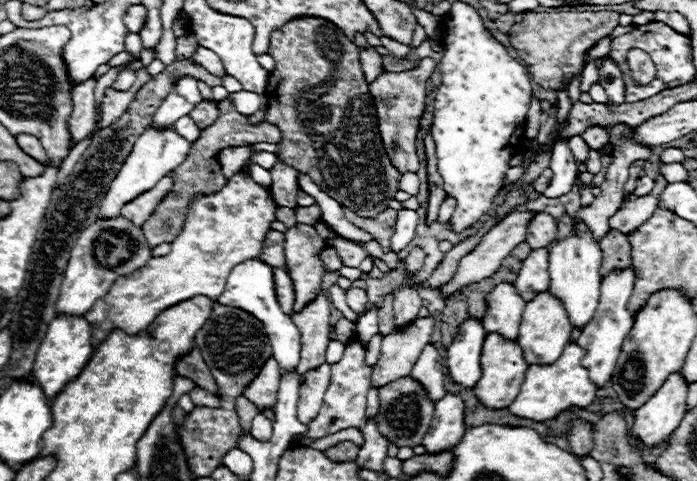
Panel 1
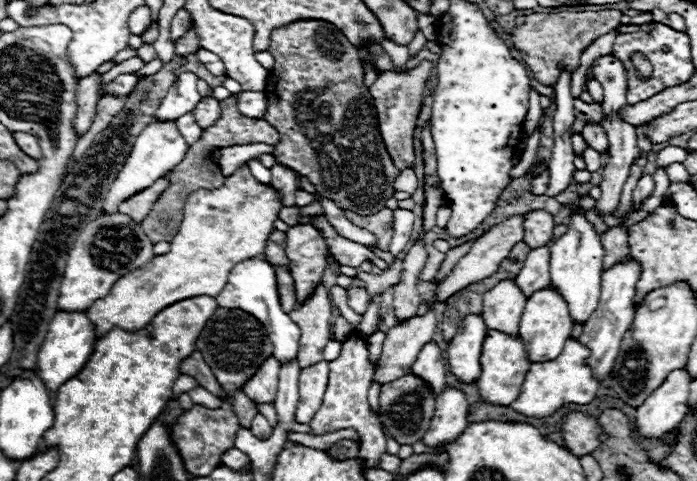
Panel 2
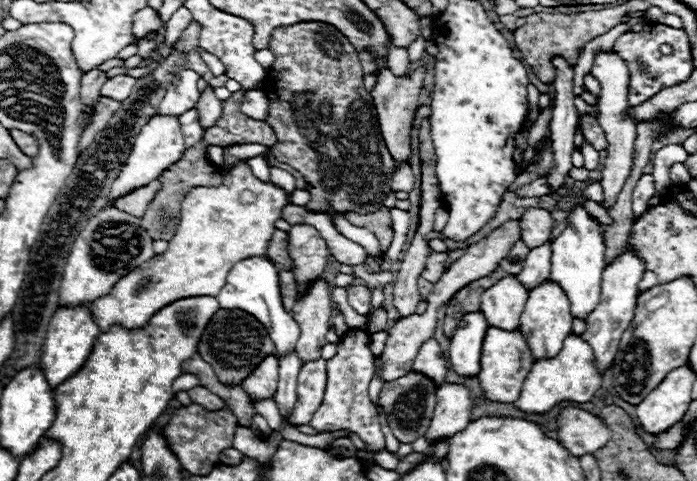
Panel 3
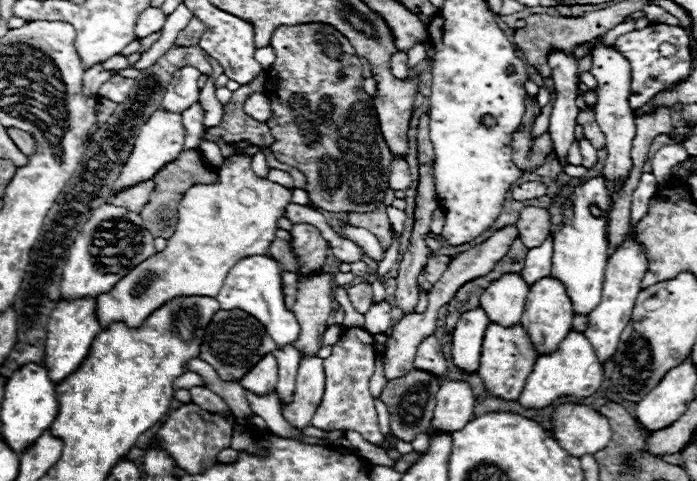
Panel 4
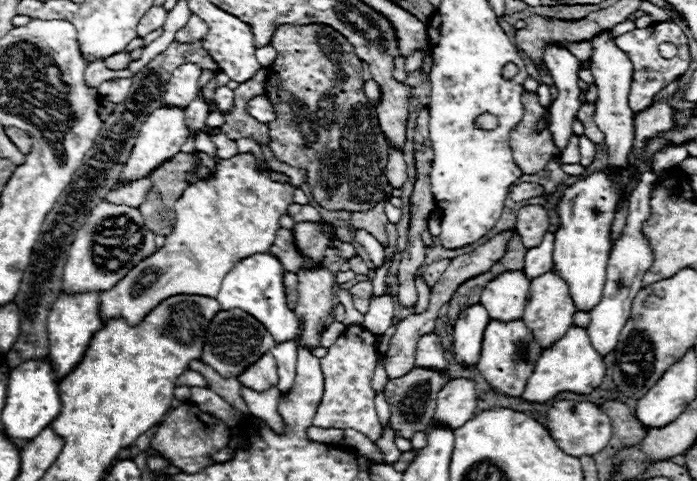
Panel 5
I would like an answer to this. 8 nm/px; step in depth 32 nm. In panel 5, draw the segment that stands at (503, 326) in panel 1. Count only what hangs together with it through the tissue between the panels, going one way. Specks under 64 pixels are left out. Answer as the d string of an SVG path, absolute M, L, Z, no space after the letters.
M506 270L484 286L480 302L488 310L490 318L500 318L506 322L512 318L522 318L528 286L530 282L524 270Z

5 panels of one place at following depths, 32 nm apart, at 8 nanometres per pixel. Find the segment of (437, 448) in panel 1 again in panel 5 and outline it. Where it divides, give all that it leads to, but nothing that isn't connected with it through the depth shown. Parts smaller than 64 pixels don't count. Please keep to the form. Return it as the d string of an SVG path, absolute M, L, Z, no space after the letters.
M456 378L448 382L444 390L440 390L434 420L456 430L464 422L468 422L468 418L474 416L476 402L478 396L474 382L468 378Z

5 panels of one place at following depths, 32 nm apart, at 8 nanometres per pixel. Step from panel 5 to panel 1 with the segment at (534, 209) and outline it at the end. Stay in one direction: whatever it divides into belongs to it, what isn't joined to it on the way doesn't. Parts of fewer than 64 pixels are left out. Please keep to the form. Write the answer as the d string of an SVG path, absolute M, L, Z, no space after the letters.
M536 212L528 222L526 242L532 250L546 248L552 240L556 240L556 220L546 212Z

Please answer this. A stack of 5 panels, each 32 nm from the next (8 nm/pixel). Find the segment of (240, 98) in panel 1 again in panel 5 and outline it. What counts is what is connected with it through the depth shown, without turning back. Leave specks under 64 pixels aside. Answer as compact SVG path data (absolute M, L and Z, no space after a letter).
M264 96L264 98L252 98L248 102L248 112L258 120L258 122L274 122L276 120L276 112L274 112L274 106L272 102Z

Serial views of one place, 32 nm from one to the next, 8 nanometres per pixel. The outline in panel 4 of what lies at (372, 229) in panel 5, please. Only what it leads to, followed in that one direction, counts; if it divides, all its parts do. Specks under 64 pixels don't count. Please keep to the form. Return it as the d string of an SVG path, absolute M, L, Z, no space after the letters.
M380 204L374 212L366 212L366 214L352 212L352 214L348 214L348 222L350 222L350 226L370 230L378 238L382 248L388 248L388 242L392 242L392 238L390 238L390 220L386 216L386 206L384 204Z

